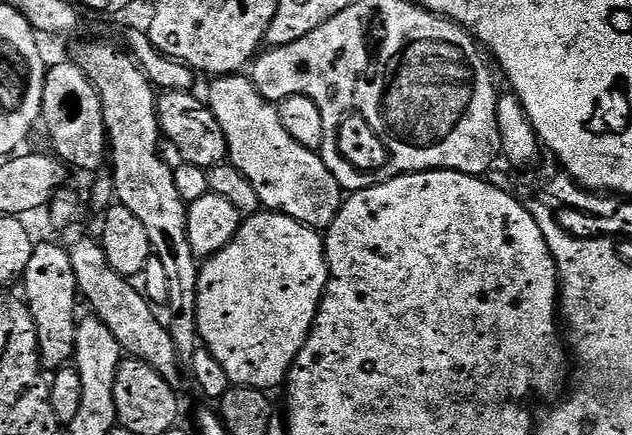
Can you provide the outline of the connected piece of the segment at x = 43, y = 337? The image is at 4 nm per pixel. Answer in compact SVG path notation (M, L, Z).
M58 242L34 245L34 253L20 284L26 287L24 299L38 327L38 348L42 351L43 365L50 370L69 365L76 356L74 344L78 340L80 323L80 293L69 251L61 248Z

